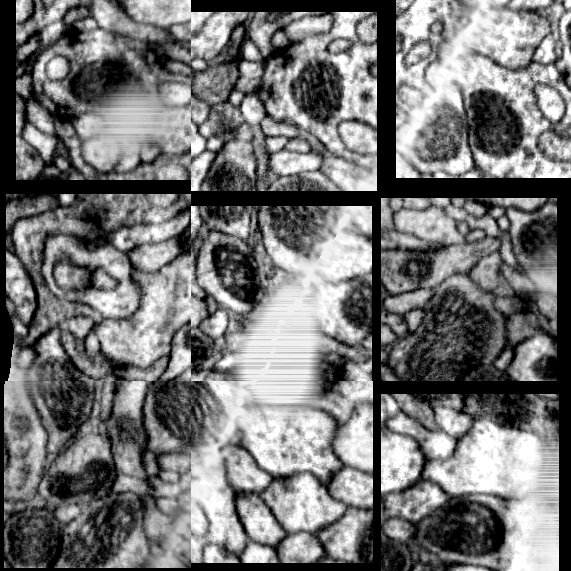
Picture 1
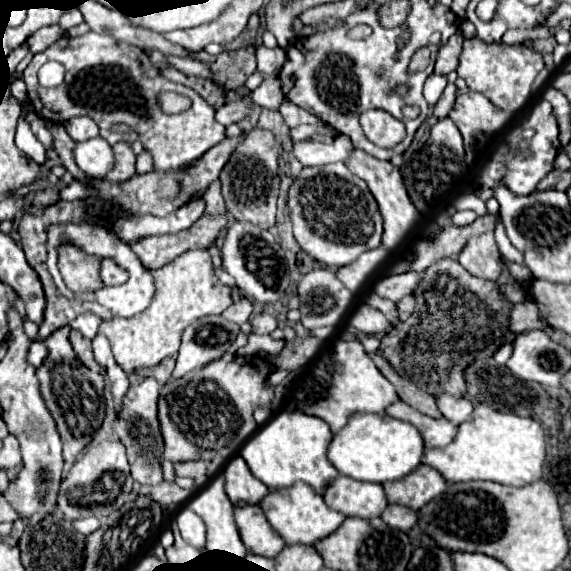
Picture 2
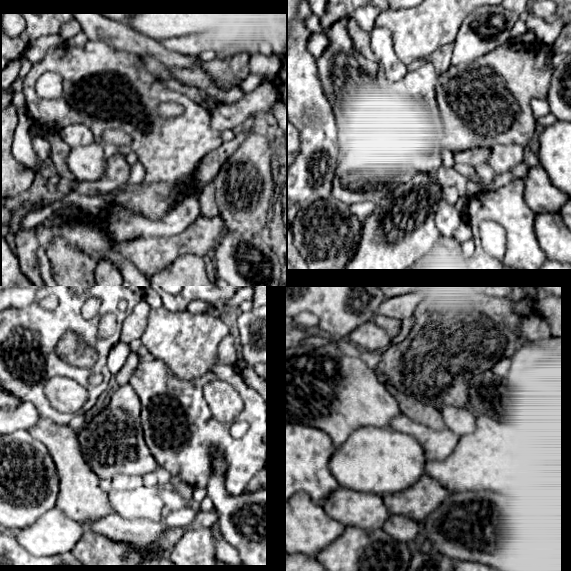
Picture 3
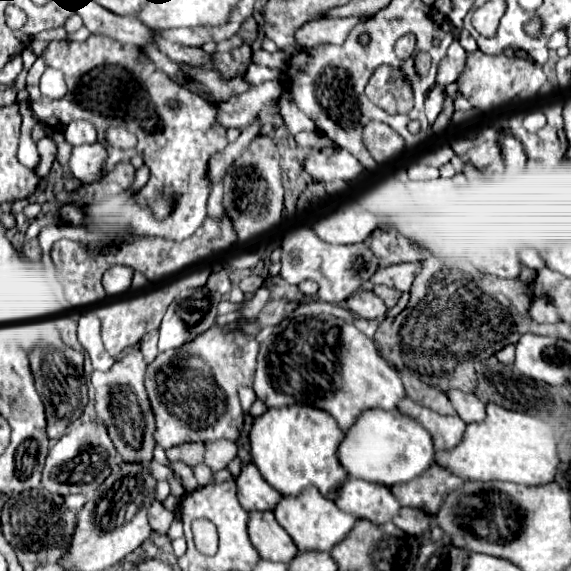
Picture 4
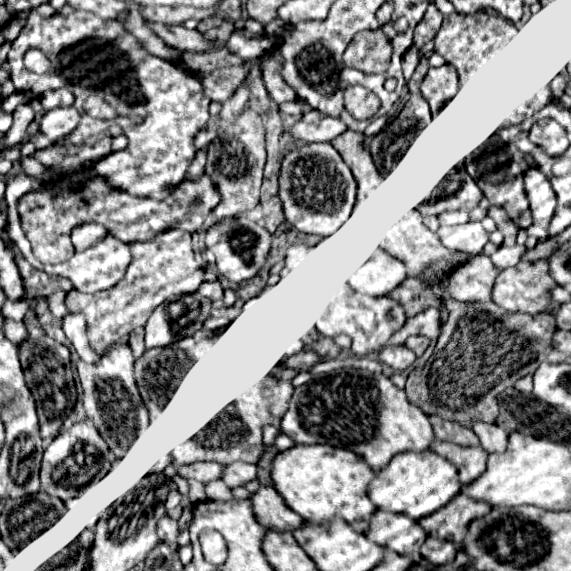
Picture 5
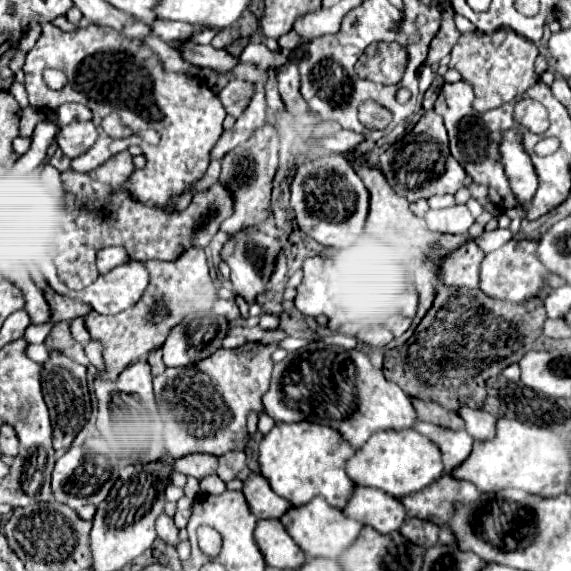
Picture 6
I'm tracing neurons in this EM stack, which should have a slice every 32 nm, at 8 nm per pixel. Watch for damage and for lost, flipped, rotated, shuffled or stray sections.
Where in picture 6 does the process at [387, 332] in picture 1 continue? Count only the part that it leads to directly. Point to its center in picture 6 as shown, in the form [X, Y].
[379, 337]

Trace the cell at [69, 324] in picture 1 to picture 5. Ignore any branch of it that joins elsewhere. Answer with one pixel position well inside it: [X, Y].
[56, 302]

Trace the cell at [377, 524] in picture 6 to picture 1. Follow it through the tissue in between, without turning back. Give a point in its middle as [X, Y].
[353, 487]

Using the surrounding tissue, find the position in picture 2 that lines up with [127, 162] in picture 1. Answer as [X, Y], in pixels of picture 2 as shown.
[123, 170]

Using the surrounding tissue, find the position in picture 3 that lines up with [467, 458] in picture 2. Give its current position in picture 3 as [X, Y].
[466, 469]

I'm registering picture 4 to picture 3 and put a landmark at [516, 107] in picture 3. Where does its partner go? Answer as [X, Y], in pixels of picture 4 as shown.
[224, 396]

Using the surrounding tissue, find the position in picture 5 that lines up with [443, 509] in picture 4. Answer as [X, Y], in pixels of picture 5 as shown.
[464, 536]

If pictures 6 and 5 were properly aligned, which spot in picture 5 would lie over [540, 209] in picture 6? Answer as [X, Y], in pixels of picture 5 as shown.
[558, 227]

